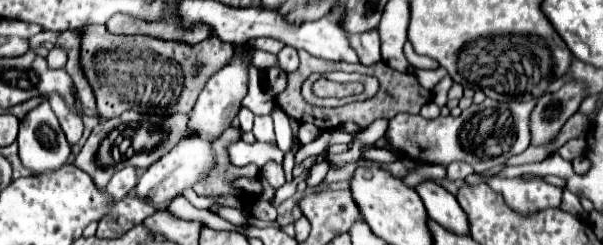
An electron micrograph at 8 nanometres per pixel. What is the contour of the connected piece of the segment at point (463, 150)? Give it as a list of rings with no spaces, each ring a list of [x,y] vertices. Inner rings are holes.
[[[485,98],[481,104],[471,104],[459,116],[437,116],[435,120],[423,118],[421,114],[397,114],[389,120],[385,140],[391,148],[407,154],[409,158],[425,164],[449,166],[451,162],[467,162],[475,172],[487,172],[513,154],[521,154],[531,140],[529,134],[529,114],[535,106],[531,102],[511,102],[501,104],[491,98]]]

